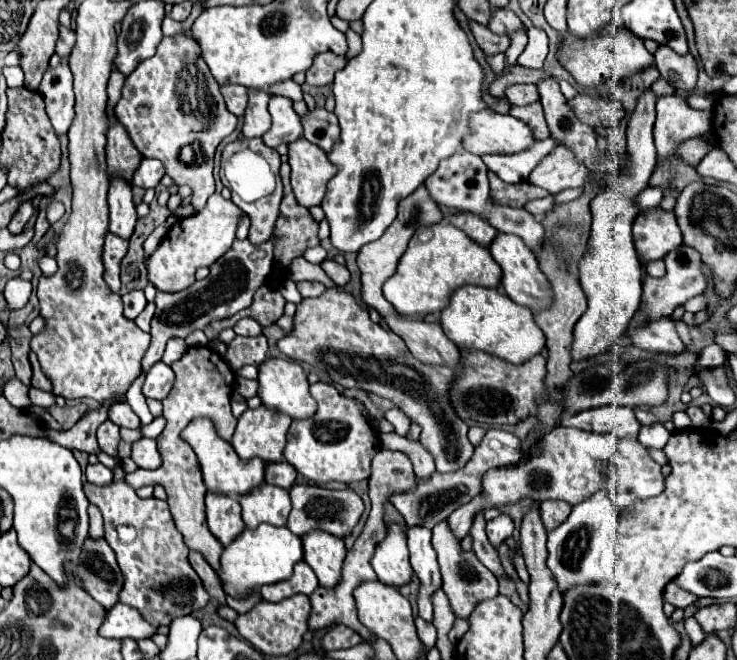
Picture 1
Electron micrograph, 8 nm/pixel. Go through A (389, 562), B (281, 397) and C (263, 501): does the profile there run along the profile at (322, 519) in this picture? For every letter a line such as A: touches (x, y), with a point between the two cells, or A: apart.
A: apart
B: apart
C: touches (291, 507)

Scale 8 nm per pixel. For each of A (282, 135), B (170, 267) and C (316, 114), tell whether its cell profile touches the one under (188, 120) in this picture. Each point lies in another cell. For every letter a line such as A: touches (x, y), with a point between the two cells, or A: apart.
A: apart
B: touches (206, 202)
C: apart

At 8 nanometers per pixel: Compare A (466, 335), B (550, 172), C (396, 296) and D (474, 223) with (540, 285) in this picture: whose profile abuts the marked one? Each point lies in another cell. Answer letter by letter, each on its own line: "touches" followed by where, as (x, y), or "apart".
A: touches (513, 300)
B: apart
C: touches (496, 264)
D: touches (492, 239)

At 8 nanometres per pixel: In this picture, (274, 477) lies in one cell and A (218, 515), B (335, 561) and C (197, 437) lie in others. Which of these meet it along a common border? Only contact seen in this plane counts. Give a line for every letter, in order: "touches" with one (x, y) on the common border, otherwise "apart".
A: apart
B: apart
C: touches (264, 471)

